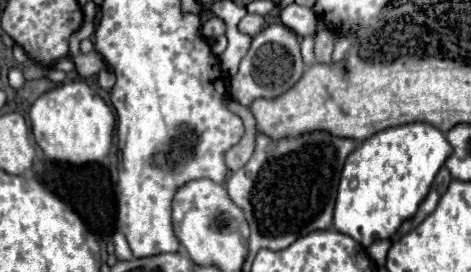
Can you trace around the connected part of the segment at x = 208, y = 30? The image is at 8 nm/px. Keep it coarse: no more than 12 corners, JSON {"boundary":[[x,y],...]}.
{"boundary":[[212,17],[203,23],[201,32],[208,40],[225,34],[225,24]]}

